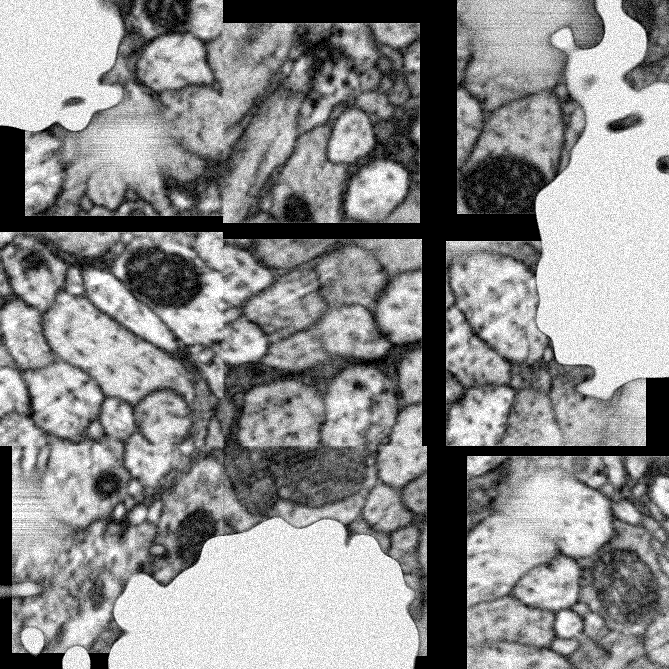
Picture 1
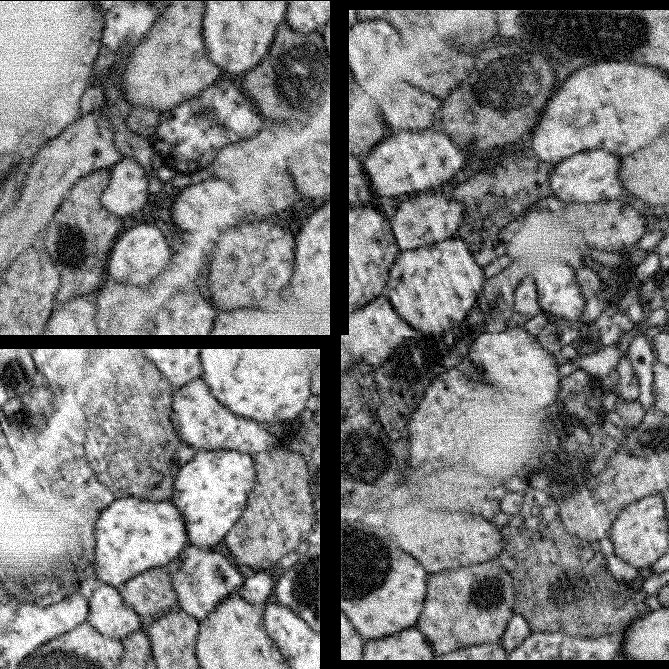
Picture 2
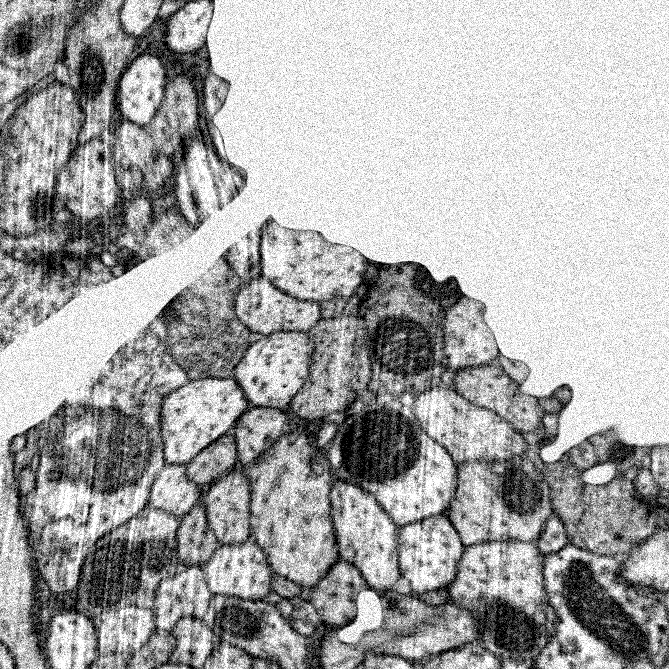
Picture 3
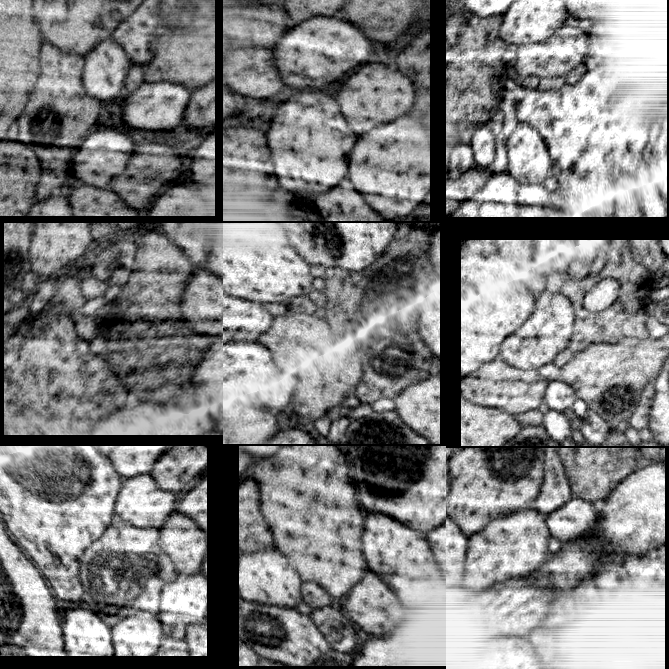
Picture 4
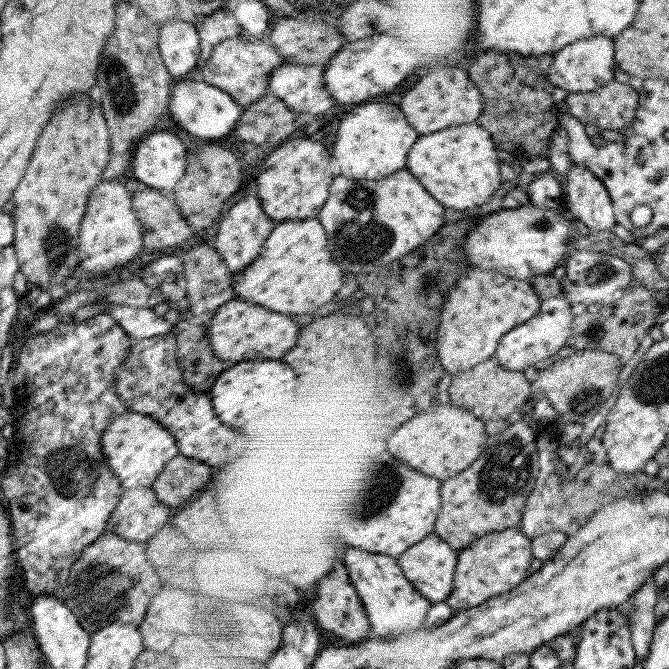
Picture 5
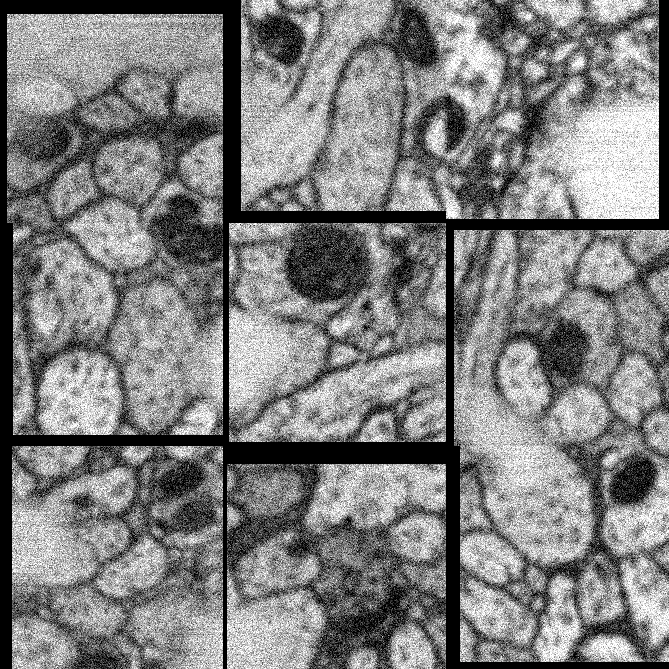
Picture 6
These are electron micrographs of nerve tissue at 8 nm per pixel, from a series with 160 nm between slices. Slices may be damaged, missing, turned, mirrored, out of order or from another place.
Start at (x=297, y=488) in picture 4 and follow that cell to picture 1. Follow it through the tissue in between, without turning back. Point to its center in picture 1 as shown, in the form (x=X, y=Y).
(x=81, y=334)

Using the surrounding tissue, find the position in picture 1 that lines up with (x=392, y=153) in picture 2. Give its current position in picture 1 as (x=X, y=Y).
(x=376, y=298)

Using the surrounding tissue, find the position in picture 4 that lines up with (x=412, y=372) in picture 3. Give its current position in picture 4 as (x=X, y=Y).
(x=404, y=376)

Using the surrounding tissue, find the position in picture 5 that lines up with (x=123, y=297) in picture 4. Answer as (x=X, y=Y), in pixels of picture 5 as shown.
(x=171, y=309)

